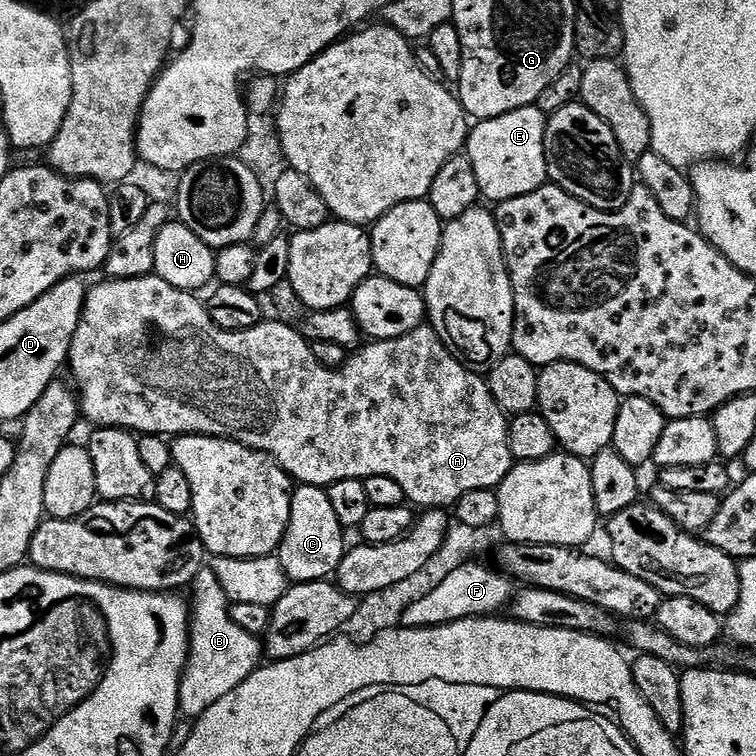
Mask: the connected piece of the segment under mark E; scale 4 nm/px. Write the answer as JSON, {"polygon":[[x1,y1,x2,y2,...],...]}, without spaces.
{"polygon":[[541,108,510,110,498,118,479,121,468,133,466,154,474,162,480,195,485,201,499,202,530,194,549,183,544,135,548,125]]}

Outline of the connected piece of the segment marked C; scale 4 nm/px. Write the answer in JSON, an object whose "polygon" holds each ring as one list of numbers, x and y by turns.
{"polygon":[[300,484,293,491,290,522,278,549,282,570,286,570,289,581,305,584,335,577,346,551,344,536,346,529,338,522,338,514,334,514,327,491,313,484]]}

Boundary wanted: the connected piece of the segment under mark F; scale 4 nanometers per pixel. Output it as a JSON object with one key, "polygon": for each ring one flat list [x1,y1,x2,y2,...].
{"polygon":[[467,562,458,566,458,570,451,571,430,594,414,602,405,612,403,627,437,628,443,624,453,624,456,620,492,618,503,613,500,611,503,608,505,611,511,605,514,595,512,577,491,563,490,565,476,563,480,562]]}

